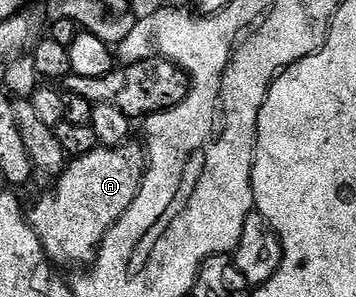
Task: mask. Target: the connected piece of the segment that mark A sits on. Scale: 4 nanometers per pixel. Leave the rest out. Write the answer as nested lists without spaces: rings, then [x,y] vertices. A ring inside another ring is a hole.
[[[124,143],[118,147],[96,147],[85,155],[74,158],[67,170],[59,176],[55,189],[47,193],[35,206],[29,209],[31,229],[39,236],[43,250],[56,266],[84,265],[90,266],[95,260],[105,235],[129,211],[133,199],[137,199],[139,188],[143,185],[145,172],[145,149],[142,144]]]

